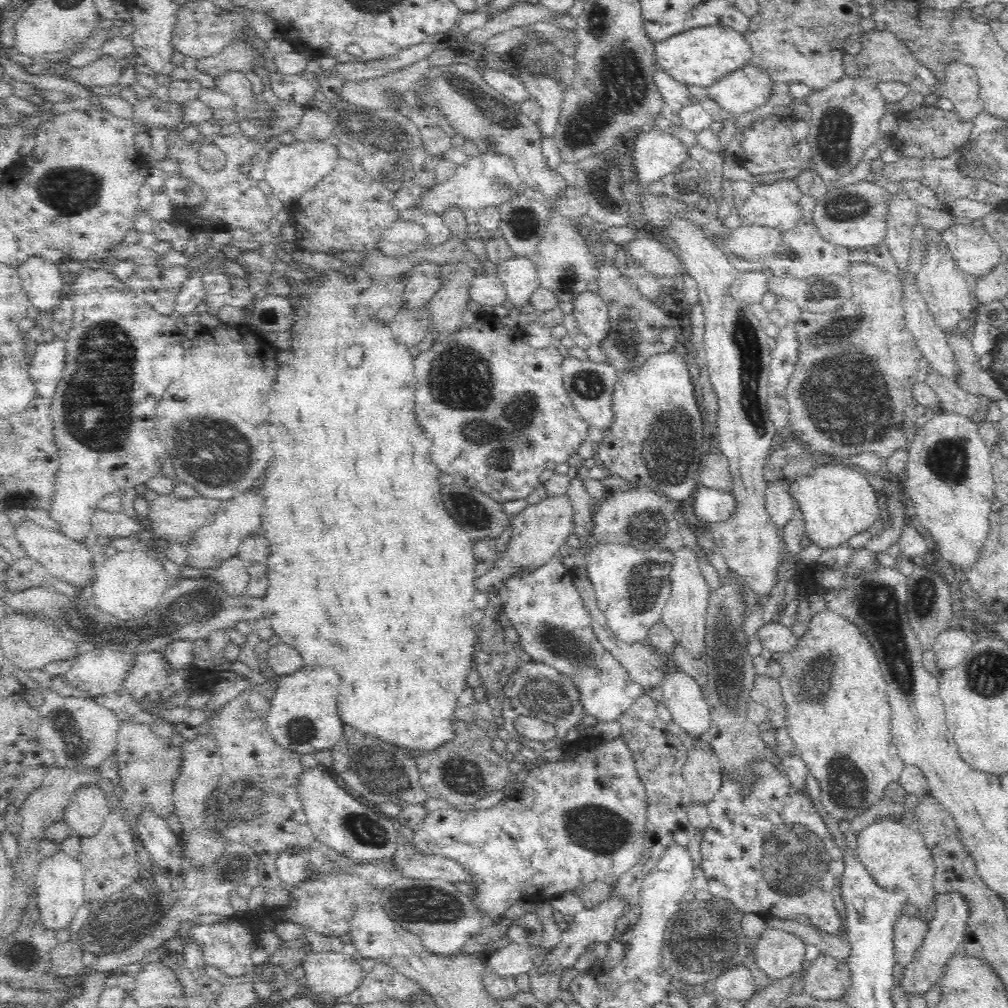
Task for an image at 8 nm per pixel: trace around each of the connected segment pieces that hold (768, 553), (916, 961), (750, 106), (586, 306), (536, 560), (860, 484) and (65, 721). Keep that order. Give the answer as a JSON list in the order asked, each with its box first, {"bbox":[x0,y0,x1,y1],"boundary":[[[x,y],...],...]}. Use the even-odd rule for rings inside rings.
[{"bbox":[665,218,782,596],"boundary":[[[671,218],[665,232],[675,241],[676,254],[681,258],[686,272],[694,278],[699,288],[699,302],[704,309],[706,321],[704,358],[707,359],[707,366],[704,372],[707,374],[706,380],[714,387],[719,405],[719,412],[714,416],[718,424],[718,430],[713,436],[714,450],[724,454],[728,460],[732,478],[731,493],[736,501],[733,515],[728,520],[712,524],[711,533],[714,535],[714,543],[726,558],[725,562],[729,568],[748,583],[755,592],[755,596],[766,596],[778,583],[777,571],[782,550],[781,539],[776,532],[777,526],[772,522],[767,511],[765,499],[767,481],[764,480],[764,466],[769,465],[769,454],[775,448],[772,439],[775,434],[780,433],[773,426],[767,406],[772,339],[765,333],[761,320],[750,310],[750,304],[731,295],[731,286],[739,271],[728,262],[728,258],[720,248],[717,248],[712,241],[704,239],[702,230],[688,219]]]},{"bbox":[901,892,969,997],"boundary":[[[956,892],[950,894],[940,894],[934,902],[934,916],[929,924],[929,930],[922,942],[922,945],[916,950],[913,960],[908,965],[903,966],[901,970],[904,973],[902,978],[902,988],[904,988],[905,997],[910,994],[922,996],[926,994],[934,984],[940,982],[948,962],[954,954],[962,950],[967,921],[969,920],[969,907],[962,896]]]},{"bbox":[708,63,774,115],"boundary":[[[749,63],[708,87],[709,98],[737,115],[758,111],[772,94],[774,79],[760,66]]]},{"bbox":[572,291,611,344],"boundary":[[[595,291],[581,292],[572,302],[573,315],[592,344],[602,344],[611,332],[607,303]]]},{"bbox":[474,493,575,592],"boundary":[[[561,493],[560,496],[547,496],[537,504],[528,504],[525,509],[513,516],[513,529],[507,550],[498,553],[492,567],[484,575],[476,577],[474,587],[479,591],[488,592],[491,588],[503,591],[504,578],[510,573],[520,572],[521,569],[537,568],[546,564],[566,545],[566,540],[572,536],[575,527],[575,507],[571,495]]]},{"bbox":[789,460,882,550],"boundary":[[[826,460],[812,474],[798,478],[789,486],[789,493],[795,496],[802,511],[807,537],[823,550],[846,544],[882,518],[874,488],[860,469],[848,464],[835,466]]]},{"bbox":[39,689,122,768],"boundary":[[[42,689],[44,703],[39,706],[43,716],[39,728],[41,743],[55,753],[56,767],[96,768],[115,752],[117,734],[122,721],[113,710],[89,697],[64,697],[50,689]]]}]

